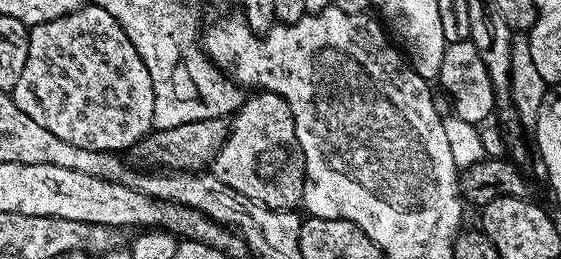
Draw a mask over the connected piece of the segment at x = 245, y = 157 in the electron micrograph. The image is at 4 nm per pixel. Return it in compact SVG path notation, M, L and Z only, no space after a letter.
M259 91L252 97L244 98L239 110L229 123L227 140L221 145L215 162L211 164L210 174L216 175L229 189L249 197L255 203L272 207L275 211L290 211L303 202L305 172L303 155L299 151L299 142L295 136L295 118L289 105L277 93Z

